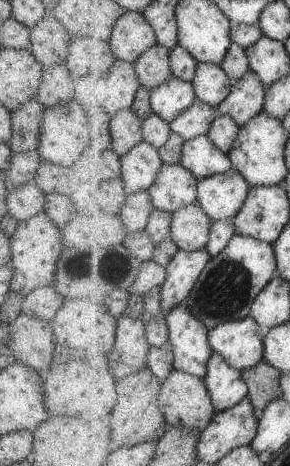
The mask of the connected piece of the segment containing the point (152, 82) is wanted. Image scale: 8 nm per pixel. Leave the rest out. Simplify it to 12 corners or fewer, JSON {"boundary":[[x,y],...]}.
{"boundary":[[155,45],[135,65],[154,90],[173,77],[170,48]]}

